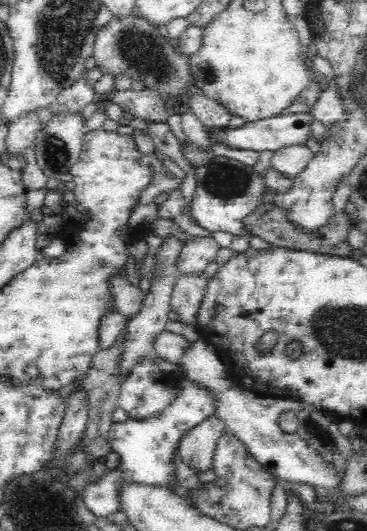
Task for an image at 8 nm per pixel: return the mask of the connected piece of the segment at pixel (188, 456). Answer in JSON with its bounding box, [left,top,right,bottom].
[179,417,227,475]

